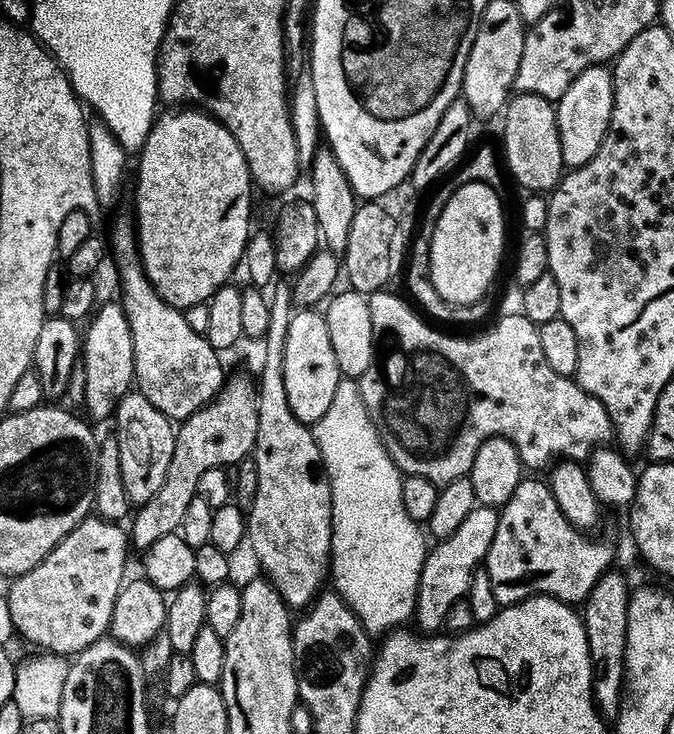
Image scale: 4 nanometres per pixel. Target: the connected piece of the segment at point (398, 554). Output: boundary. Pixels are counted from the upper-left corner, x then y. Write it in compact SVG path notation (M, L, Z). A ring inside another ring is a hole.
M341 379L330 410L326 410L324 417L314 426L314 435L321 465L332 488L331 583L332 580L336 583L336 595L348 604L369 636L384 638L403 629L407 625L404 623L413 619L420 575L430 548L424 545L426 536L421 525L410 519L402 506L404 476L384 447L377 425L372 425L372 416L360 397L360 386L355 380Z

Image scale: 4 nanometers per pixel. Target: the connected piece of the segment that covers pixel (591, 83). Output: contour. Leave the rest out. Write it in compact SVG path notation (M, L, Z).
M608 66L586 70L572 83L570 90L566 90L564 97L558 101L556 110L565 169L575 170L586 166L594 158L594 154L598 154L608 133L613 104L612 68Z

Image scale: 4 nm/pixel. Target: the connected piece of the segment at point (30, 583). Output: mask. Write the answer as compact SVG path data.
M89 518L74 529L67 538L62 541L59 546L53 550L46 559L39 564L34 570L30 570L30 574L19 577L15 581L16 584L8 592L8 612L12 615L12 624L29 640L32 644L37 644L37 649L43 650L45 653L53 656L63 656L65 658L75 658L80 655L81 652L85 652L90 646L94 646L100 640L105 639L109 635L112 627L112 615L114 614L114 606L118 602L118 594L120 589L124 587L126 583L126 575L124 571L128 568L128 552L130 553L130 536L127 531L124 532L119 523L107 522L99 518Z

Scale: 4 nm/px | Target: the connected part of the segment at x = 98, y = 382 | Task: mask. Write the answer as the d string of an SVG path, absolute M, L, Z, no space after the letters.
M116 303L102 308L91 317L92 325L89 326L88 333L85 336L83 333L82 336L82 367L85 370L85 392L82 404L83 407L88 407L88 412L94 419L111 421L115 417L116 407L119 406L121 400L133 391L136 367L133 362L132 335L123 307Z

